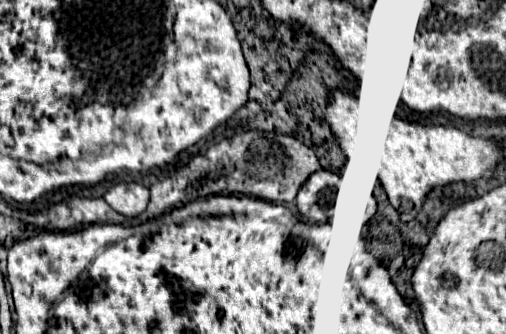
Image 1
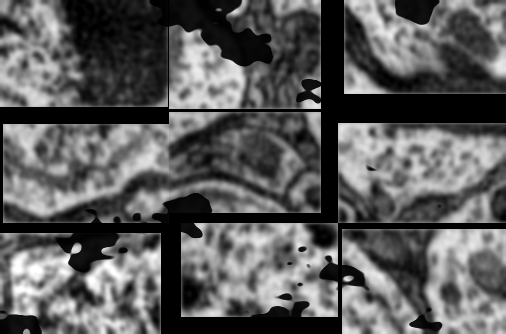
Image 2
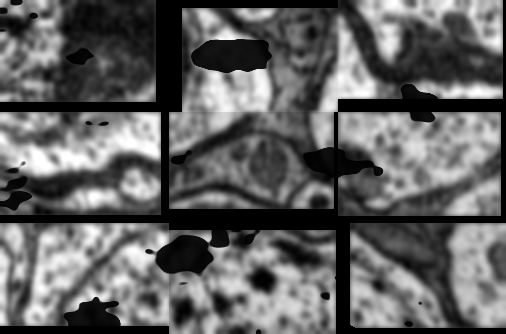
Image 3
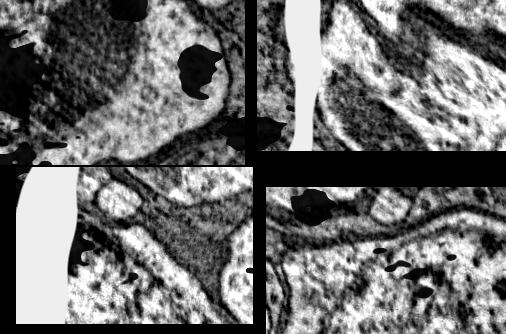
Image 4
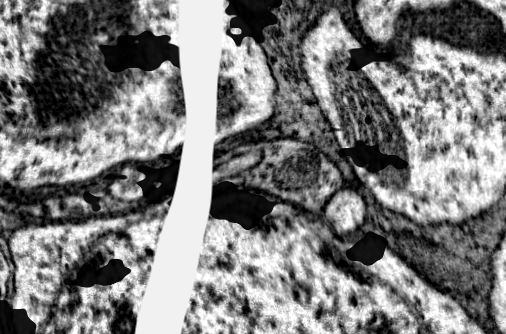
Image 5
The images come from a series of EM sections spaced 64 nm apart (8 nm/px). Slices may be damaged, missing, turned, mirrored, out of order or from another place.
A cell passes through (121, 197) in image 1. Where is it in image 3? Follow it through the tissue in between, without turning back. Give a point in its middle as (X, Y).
(140, 184)

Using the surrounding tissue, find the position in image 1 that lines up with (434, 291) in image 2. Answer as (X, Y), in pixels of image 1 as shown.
(432, 279)

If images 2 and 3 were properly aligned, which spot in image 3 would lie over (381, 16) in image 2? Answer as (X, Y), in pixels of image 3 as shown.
(382, 17)

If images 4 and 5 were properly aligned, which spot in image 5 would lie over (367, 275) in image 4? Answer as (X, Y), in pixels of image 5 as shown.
(94, 253)

